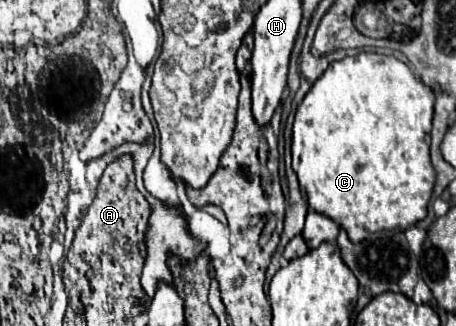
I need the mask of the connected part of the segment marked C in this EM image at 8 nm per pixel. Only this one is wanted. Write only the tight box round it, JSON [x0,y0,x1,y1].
[291,52,435,242]

